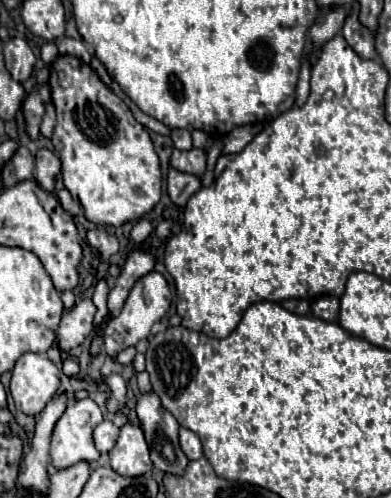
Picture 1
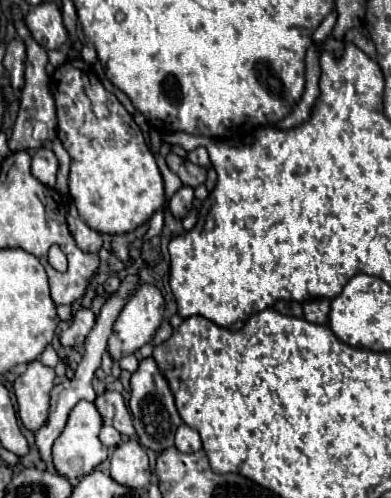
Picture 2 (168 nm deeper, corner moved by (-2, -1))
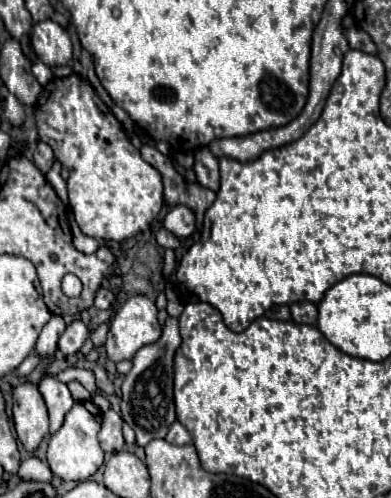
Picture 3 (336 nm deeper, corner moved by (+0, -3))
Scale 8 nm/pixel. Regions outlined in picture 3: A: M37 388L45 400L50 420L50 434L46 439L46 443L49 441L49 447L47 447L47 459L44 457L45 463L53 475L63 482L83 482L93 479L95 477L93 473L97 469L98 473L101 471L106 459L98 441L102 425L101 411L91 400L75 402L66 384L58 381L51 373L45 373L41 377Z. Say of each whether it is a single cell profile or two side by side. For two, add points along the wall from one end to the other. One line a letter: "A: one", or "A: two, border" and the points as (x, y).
A: two, border (75, 402), (64, 415), (60, 427), (50, 434)

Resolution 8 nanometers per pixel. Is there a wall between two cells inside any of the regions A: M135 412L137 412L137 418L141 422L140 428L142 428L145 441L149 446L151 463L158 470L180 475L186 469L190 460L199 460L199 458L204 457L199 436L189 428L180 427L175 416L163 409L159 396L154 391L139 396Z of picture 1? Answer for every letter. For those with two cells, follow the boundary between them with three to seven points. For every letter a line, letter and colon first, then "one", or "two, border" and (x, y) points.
A: two, border (180, 427), (177, 433), (178, 443), (189, 461)

